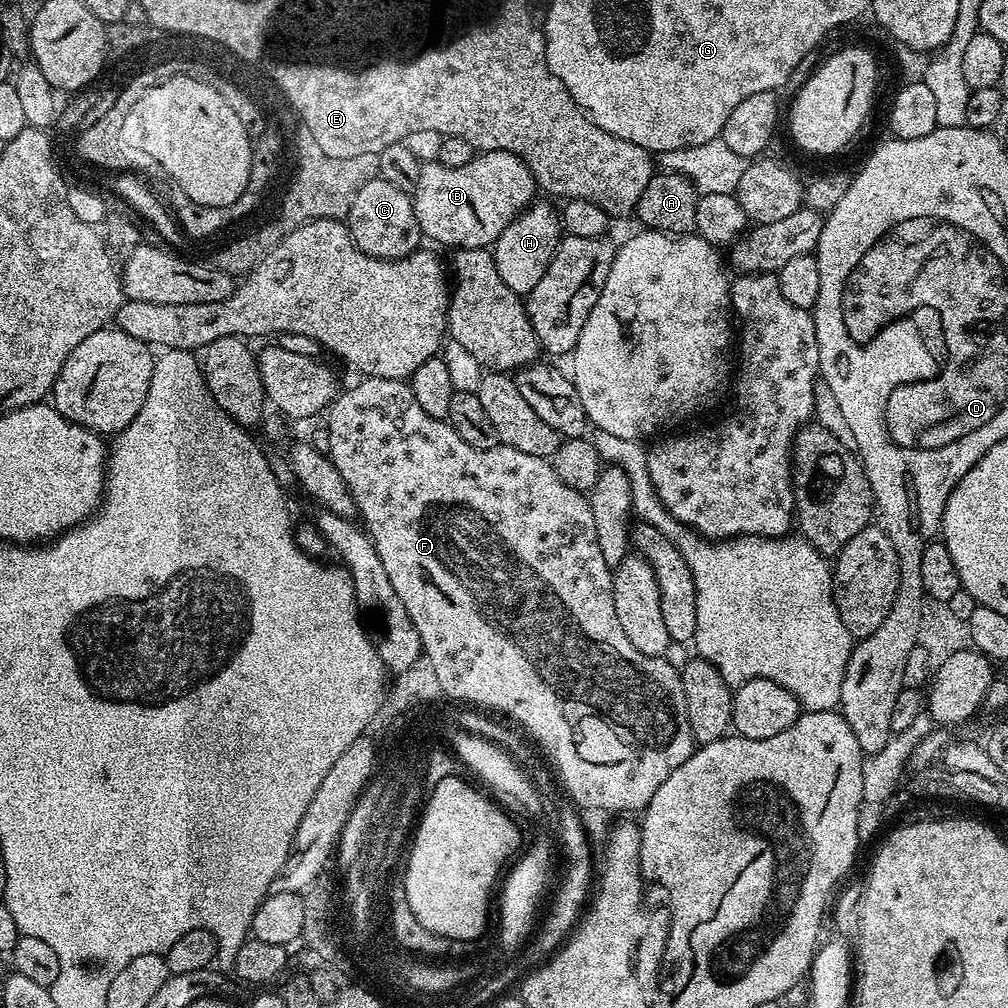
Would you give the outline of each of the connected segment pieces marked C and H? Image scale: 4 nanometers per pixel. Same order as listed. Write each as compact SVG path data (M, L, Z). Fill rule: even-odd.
M380 177L371 179L362 186L348 211L346 223L352 240L364 253L384 260L408 256L421 247L420 240L423 241L424 238L411 195Z
M533 202L519 212L502 230L502 234L496 239L490 251L494 258L494 266L498 266L498 274L514 294L521 298L527 297L528 293L538 286L542 274L546 274L546 266L554 258L562 239L562 216L552 204L539 204Z

